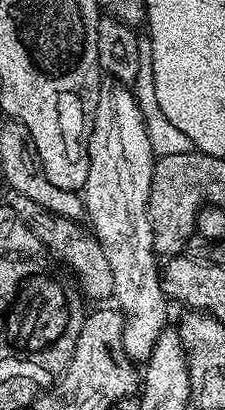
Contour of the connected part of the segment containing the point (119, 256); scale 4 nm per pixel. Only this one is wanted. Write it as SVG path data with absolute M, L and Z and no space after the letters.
M102 81L99 104L91 115L89 175L83 187L83 210L87 218L89 214L92 233L107 256L107 264L111 264L113 298L125 315L121 339L127 356L137 364L149 359L169 318L170 303L161 287L162 271L159 262L157 266L159 255L153 248L153 221L149 215L154 161L136 93L124 82Z

